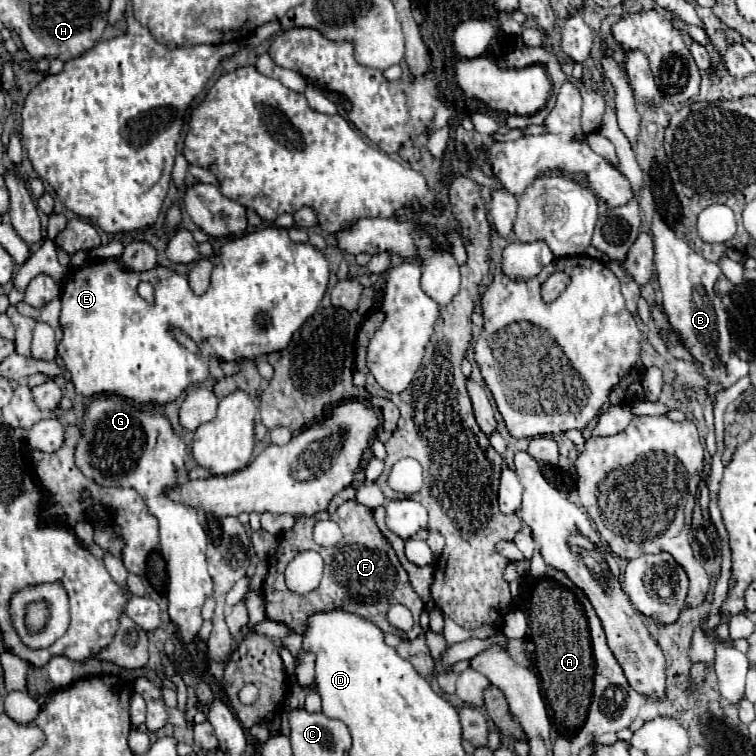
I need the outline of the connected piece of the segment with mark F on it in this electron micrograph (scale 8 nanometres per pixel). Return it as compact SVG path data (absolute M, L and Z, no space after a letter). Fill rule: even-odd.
M345 501L335 513L323 513L323 515L313 515L313 517L297 517L297 525L289 531L283 533L277 551L273 557L269 557L269 573L263 583L263 597L267 603L267 617L271 621L281 621L289 625L295 633L305 633L307 621L313 613L321 611L333 611L333 609L345 609L347 613L357 613L359 617L365 617L367 621L373 621L379 629L383 631L395 631L389 621L387 621L387 611L391 603L401 603L405 605L415 619L415 627L409 633L399 633L401 639L415 639L421 631L419 627L419 613L423 611L423 601L419 595L413 591L405 569L399 565L397 555L393 547L387 543L387 539L381 535L379 527L373 521L371 509L355 503L355 501ZM317 519L331 519L335 521L341 531L343 539L333 545L333 547L321 547L319 553L325 561L325 571L321 585L305 595L293 593L285 585L285 567L289 561L297 555L297 545L313 545L313 525Z

